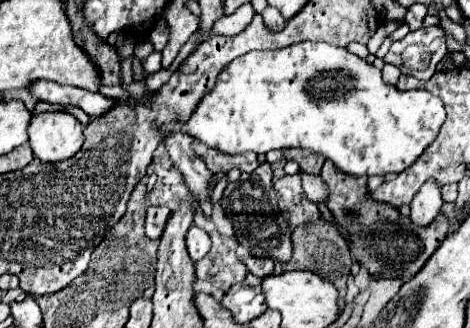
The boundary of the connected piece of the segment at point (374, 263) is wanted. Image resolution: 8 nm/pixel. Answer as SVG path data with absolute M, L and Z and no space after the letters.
M330 161L324 163L320 175L330 189L326 205L332 211L334 219L350 231L350 253L362 267L368 269L370 275L394 279L406 279L410 275L416 275L424 267L424 261L428 261L428 257L438 249L438 245L444 241L448 233L450 223L442 213L428 229L418 229L408 219L402 219L400 211L392 209L390 205L370 201L366 177L352 177L348 173L336 171L334 163Z

